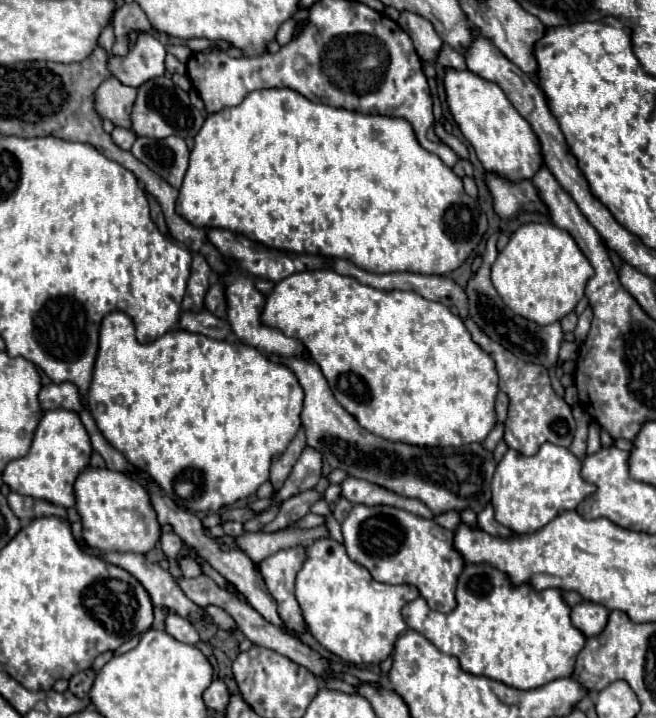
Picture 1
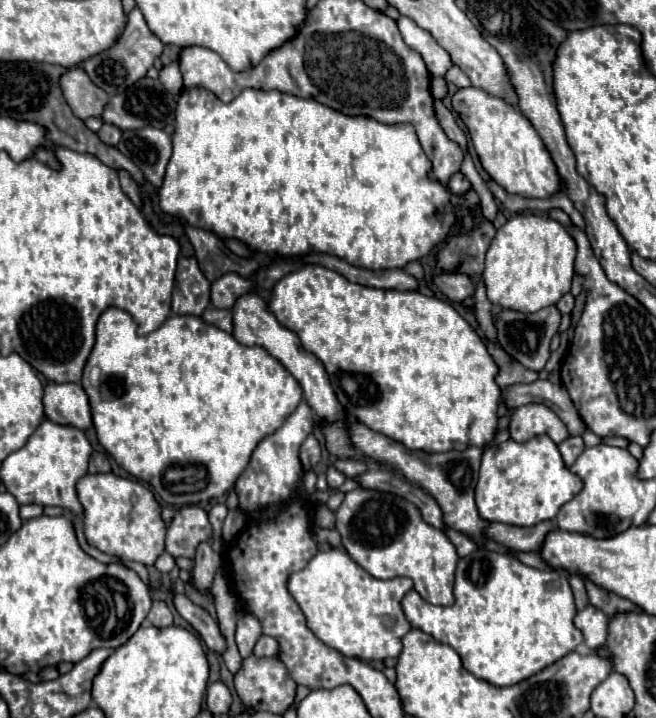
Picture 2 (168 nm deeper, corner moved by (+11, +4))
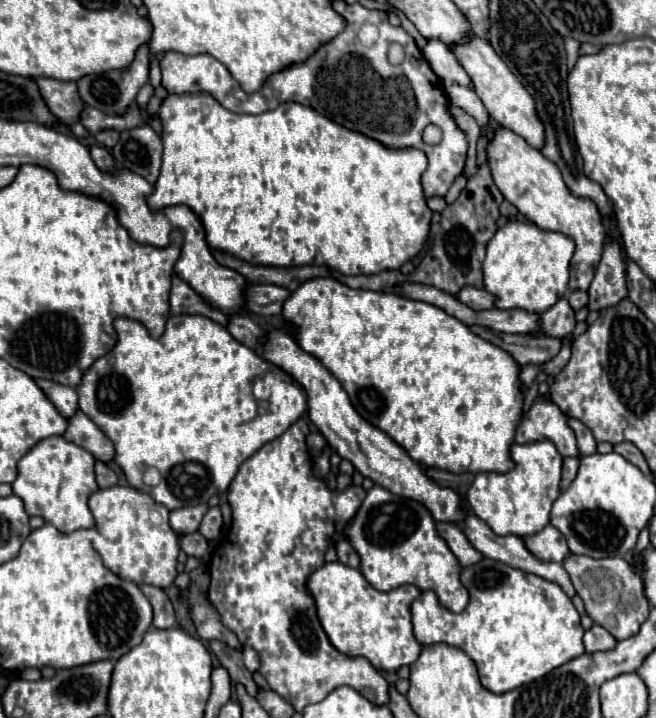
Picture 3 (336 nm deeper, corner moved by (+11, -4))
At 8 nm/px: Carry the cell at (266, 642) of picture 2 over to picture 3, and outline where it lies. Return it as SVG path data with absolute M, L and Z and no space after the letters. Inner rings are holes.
M248 646L244 648L244 666L250 672L254 672L254 670L260 668L260 656L258 656L258 652L254 648L248 648Z

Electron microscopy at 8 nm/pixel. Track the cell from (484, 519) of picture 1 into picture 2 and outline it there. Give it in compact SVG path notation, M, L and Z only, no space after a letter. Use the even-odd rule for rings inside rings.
M552 520L540 522L536 526L528 526L528 528L508 526L508 524L490 524L490 528L486 530L486 536L490 540L496 540L520 552L538 552L546 534L552 532L554 528L556 524Z

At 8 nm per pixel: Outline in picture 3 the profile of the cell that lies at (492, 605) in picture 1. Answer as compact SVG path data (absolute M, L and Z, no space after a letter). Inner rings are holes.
M490 558L462 568L460 580L470 592L470 602L460 614L442 608L432 592L422 592L412 602L414 636L424 646L446 642L466 652L478 668L482 686L490 692L502 694L530 684L584 654L580 614L556 582Z

